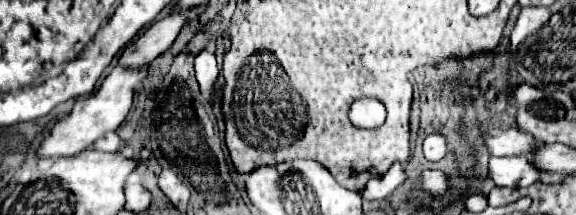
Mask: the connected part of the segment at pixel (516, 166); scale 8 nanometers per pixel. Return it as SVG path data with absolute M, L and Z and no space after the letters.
M510 156L510 158L490 158L488 176L496 186L506 188L526 188L538 180L542 180L542 172L534 170L526 156Z

